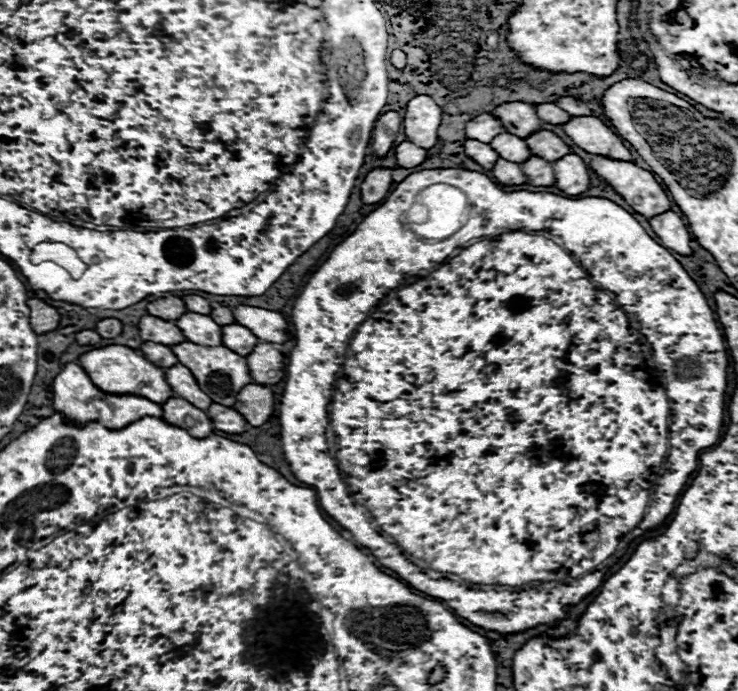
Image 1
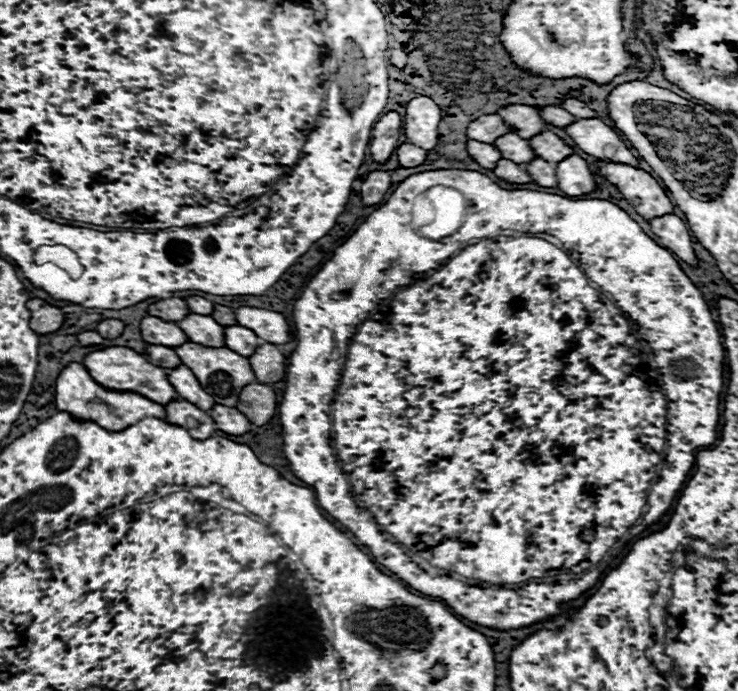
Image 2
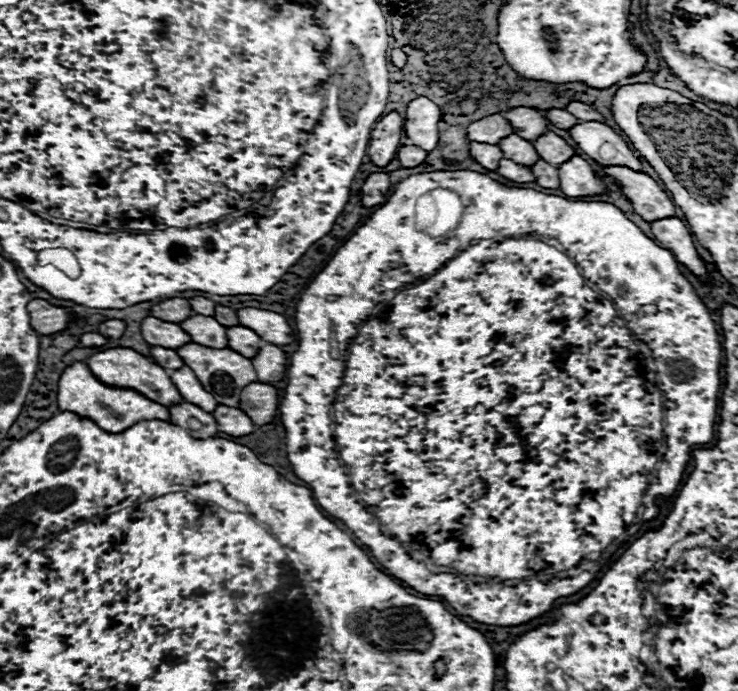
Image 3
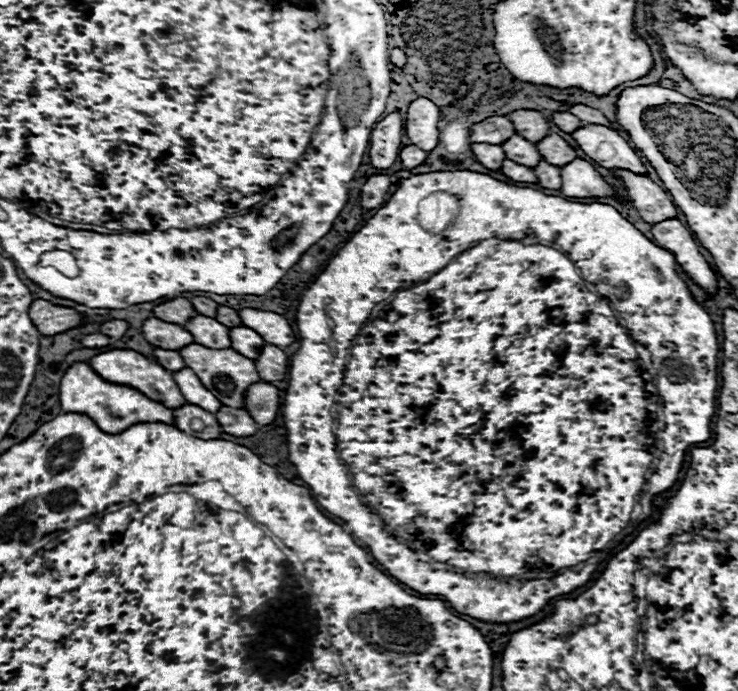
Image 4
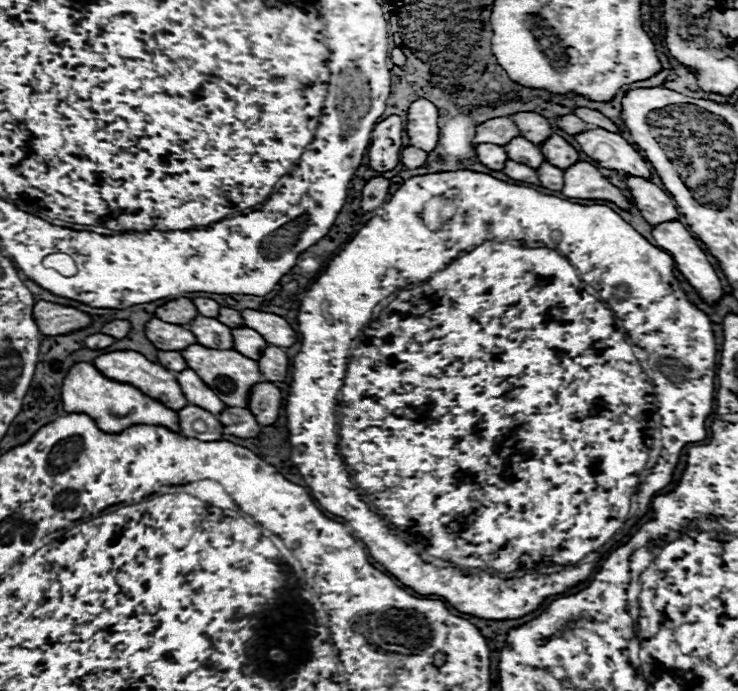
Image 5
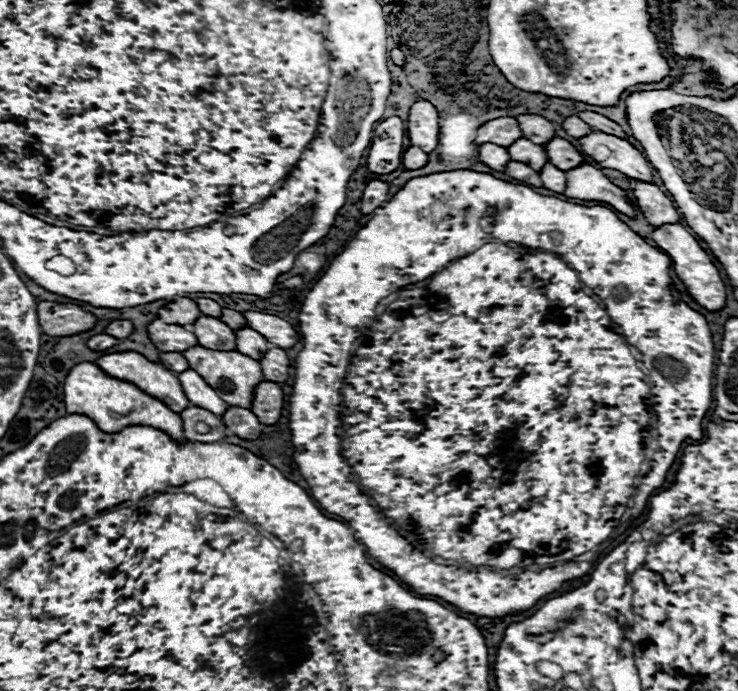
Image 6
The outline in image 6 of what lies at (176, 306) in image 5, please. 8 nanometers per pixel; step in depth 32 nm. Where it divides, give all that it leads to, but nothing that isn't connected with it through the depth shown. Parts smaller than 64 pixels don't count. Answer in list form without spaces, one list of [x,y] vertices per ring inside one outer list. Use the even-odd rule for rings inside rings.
[[[180,298],[158,310],[160,320],[164,320],[168,324],[178,324],[178,326],[194,324],[194,320],[198,320],[200,316],[202,316],[202,312],[200,312],[198,304],[190,298]]]

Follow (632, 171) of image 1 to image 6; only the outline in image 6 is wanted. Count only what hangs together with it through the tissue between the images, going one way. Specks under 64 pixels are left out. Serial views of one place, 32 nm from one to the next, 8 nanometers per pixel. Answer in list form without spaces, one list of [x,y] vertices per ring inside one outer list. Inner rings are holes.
[[[630,180],[630,184],[634,198],[638,200],[638,210],[654,228],[664,224],[678,224],[682,220],[672,200],[656,184],[642,184],[636,180]]]

